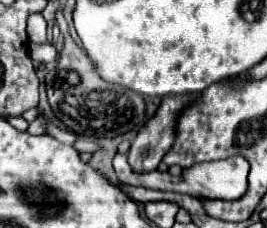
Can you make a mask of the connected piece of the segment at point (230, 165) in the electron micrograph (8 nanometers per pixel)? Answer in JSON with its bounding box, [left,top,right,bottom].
[113,154,249,200]

